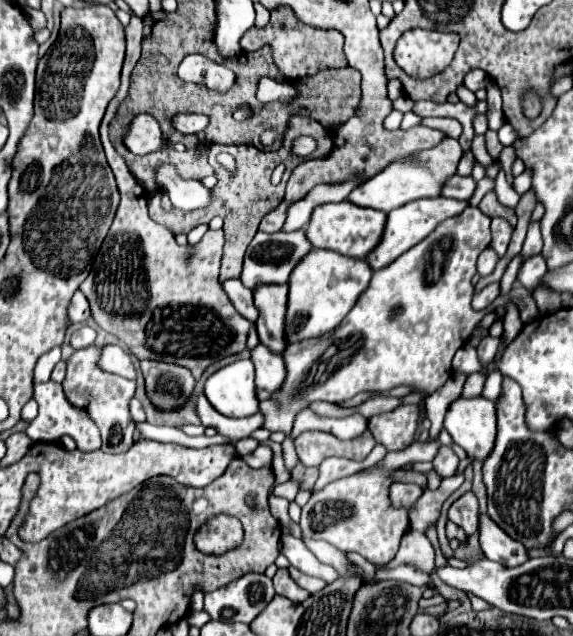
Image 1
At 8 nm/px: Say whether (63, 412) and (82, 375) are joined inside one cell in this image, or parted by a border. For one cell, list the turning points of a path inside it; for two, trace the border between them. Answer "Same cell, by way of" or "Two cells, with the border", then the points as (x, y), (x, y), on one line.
Two cells, with the border (61, 384), (66, 401), (76, 409), (81, 409), (84, 413), (87, 413), (88, 417), (97, 425), (102, 438), (102, 449)

